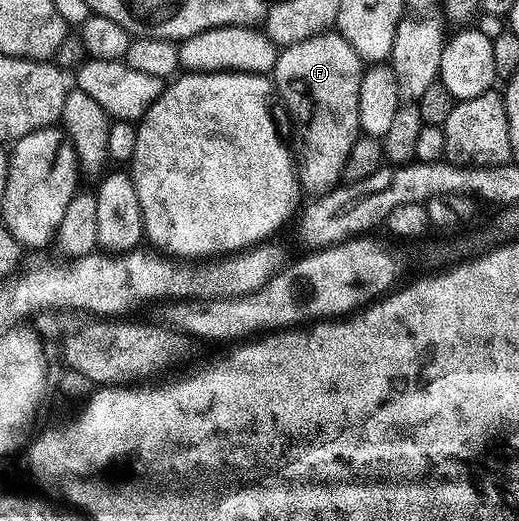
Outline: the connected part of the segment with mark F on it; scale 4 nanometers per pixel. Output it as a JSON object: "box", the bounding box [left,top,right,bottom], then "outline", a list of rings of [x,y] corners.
{"box":[273,30,365,197],"outline":[[[334,30],[324,31],[322,35],[314,35],[309,37],[305,41],[301,41],[297,45],[292,47],[284,47],[280,50],[277,61],[275,62],[275,70],[273,72],[273,87],[279,95],[283,98],[283,103],[287,106],[287,111],[291,114],[291,123],[295,126],[295,147],[293,143],[293,159],[297,164],[297,174],[299,176],[299,186],[304,192],[307,191],[311,194],[311,197],[318,197],[334,192],[334,187],[340,186],[343,179],[343,170],[345,169],[345,161],[349,157],[349,149],[353,149],[353,145],[361,134],[361,128],[359,126],[359,98],[361,97],[361,81],[363,80],[363,73],[365,70],[365,64],[360,59],[359,54],[353,49],[353,45],[349,45],[349,41],[345,41],[345,37],[341,37]]]}

